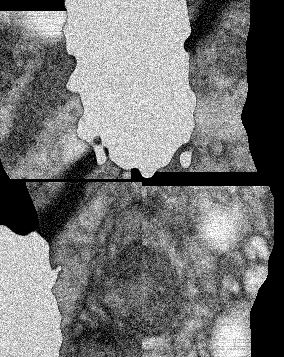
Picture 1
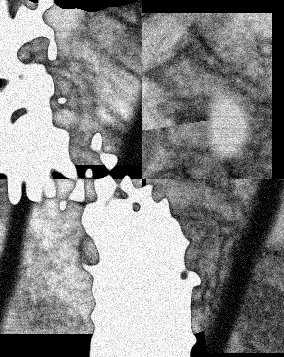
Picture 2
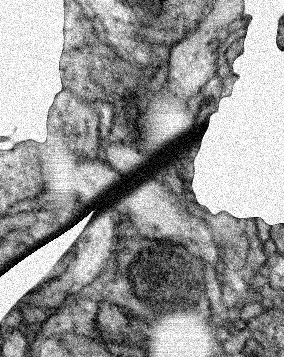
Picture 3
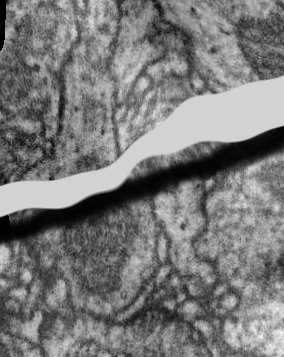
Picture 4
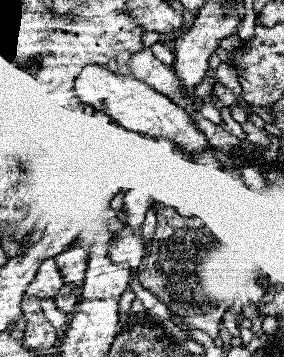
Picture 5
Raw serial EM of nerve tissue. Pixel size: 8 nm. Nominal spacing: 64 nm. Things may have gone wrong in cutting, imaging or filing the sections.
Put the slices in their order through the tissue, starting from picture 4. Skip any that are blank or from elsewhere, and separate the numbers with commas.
4, 1, 5, 2, 3

